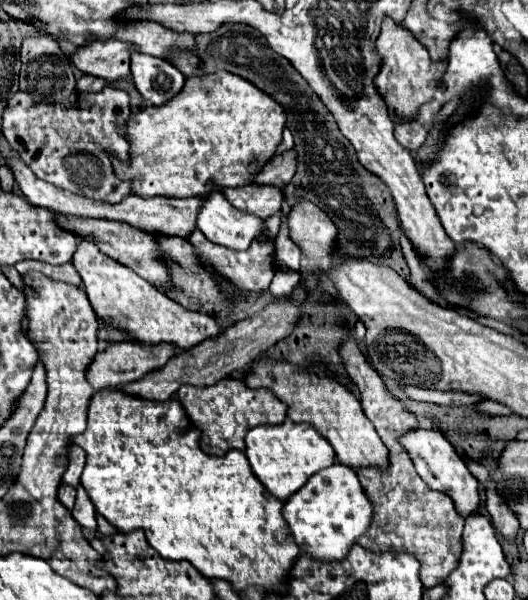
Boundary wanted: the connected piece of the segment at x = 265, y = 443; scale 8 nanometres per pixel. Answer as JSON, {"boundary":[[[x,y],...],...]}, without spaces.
{"boundary":[[[289,418],[277,426],[263,424],[253,428],[247,438],[247,460],[255,472],[255,476],[261,480],[261,484],[279,500],[287,500],[291,494],[295,494],[313,474],[319,470],[331,466],[335,462],[335,452],[327,438],[323,438],[313,426],[307,426],[303,422],[295,424]]]}

